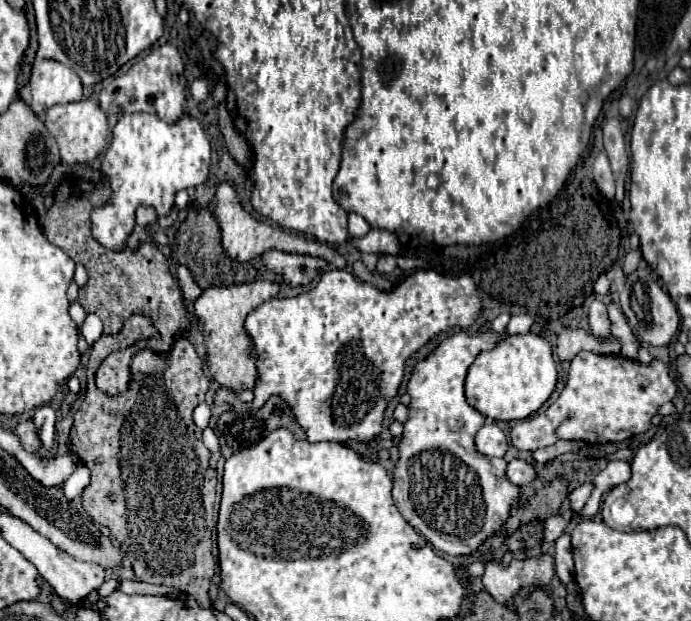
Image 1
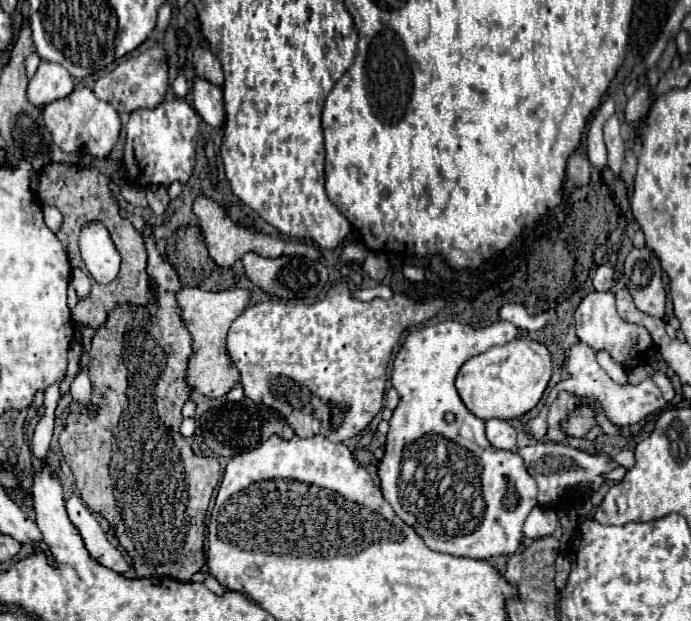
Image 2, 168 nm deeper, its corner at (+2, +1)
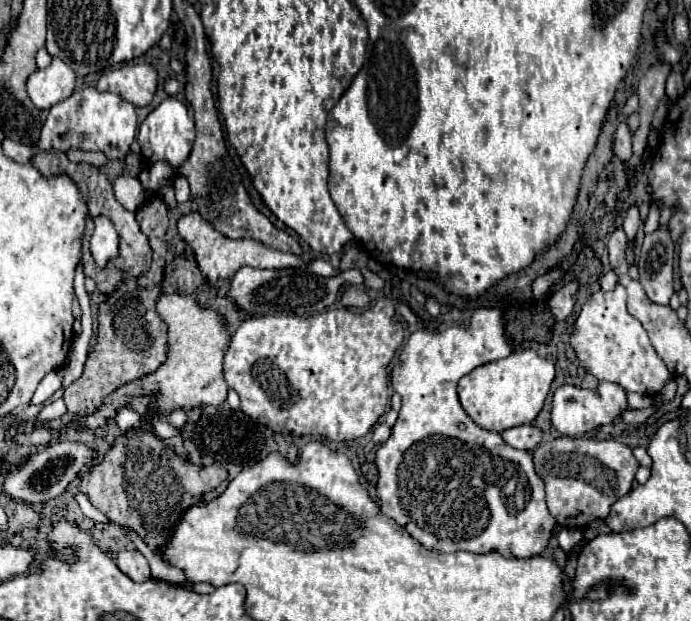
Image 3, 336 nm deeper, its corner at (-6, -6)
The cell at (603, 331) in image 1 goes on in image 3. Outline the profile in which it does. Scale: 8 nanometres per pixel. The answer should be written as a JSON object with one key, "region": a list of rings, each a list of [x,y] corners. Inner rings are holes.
{"region":[[[616,285],[614,291],[596,291],[580,309],[570,333],[570,345],[576,351],[578,365],[592,373],[598,381],[620,385],[626,393],[642,393],[656,397],[672,379],[670,371],[656,355],[642,323],[626,311],[626,289]]]}

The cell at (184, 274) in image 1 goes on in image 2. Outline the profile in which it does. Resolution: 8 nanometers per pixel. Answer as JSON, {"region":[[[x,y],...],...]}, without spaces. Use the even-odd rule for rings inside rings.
{"region":[[[146,230],[144,238],[148,248],[148,276],[156,288],[156,300],[146,308],[120,306],[108,316],[106,326],[96,330],[88,360],[88,376],[92,380],[90,400],[96,412],[94,416],[72,412],[60,434],[60,448],[76,478],[84,504],[112,526],[120,546],[132,558],[138,578],[168,576],[190,582],[206,562],[202,552],[204,520],[220,478],[220,464],[216,458],[198,458],[180,434],[180,424],[184,420],[182,406],[192,394],[190,384],[186,384],[192,340],[186,324],[182,324],[182,308],[178,308],[176,300],[178,290],[184,286],[176,270],[158,254],[152,230]]]}

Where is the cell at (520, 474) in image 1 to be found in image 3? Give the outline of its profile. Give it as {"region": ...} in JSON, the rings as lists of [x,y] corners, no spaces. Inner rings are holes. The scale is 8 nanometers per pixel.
{"region":[[[558,437],[534,449],[534,465],[546,483],[546,503],[558,525],[586,527],[594,519],[606,519],[610,505],[628,495],[634,487],[634,475],[640,467],[632,455],[632,447],[616,439],[586,439],[586,437]],[[552,457],[562,457],[562,471],[554,467]]]}

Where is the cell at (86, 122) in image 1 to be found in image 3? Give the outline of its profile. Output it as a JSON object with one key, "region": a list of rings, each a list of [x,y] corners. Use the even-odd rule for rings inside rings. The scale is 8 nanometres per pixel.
{"region":[[[86,87],[84,91],[74,91],[68,99],[56,103],[42,129],[40,129],[40,139],[33,145],[17,143],[5,138],[2,142],[2,149],[7,157],[19,162],[27,163],[32,155],[38,151],[50,151],[52,147],[58,151],[68,151],[68,149],[88,149],[88,151],[102,151],[106,153],[108,159],[118,159],[124,157],[136,137],[136,111],[134,105],[126,99],[122,99],[116,93],[100,93],[96,87]]]}

